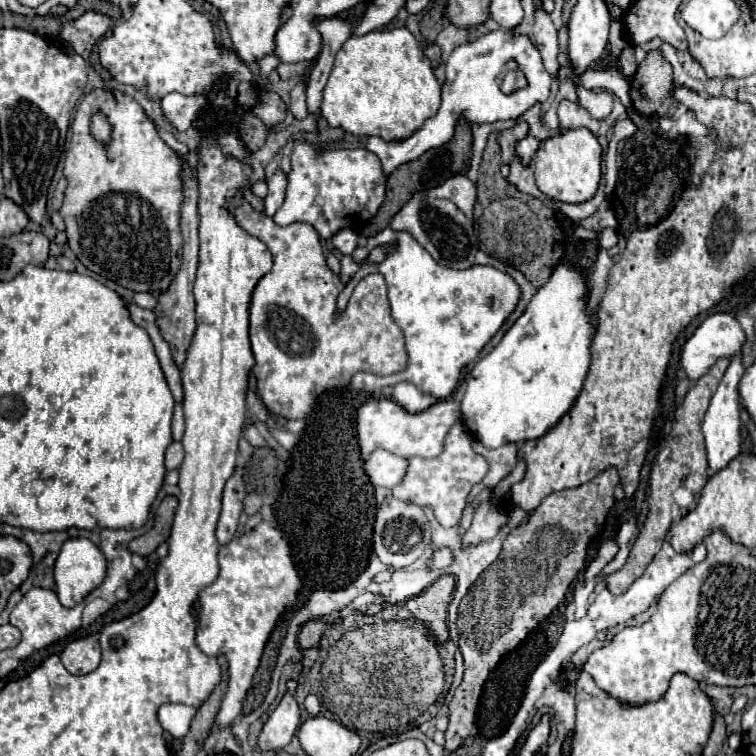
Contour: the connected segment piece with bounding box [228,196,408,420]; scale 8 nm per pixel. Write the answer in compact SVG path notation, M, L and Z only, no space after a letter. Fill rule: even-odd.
M242 196L228 198L228 210L236 218L238 226L266 242L274 256L274 268L258 280L250 300L250 344L256 360L252 374L256 376L258 384L256 392L272 414L288 420L306 418L312 410L314 400L322 392L338 386L344 388L350 382L352 374L364 370L386 376L402 372L408 366L404 334L390 314L386 282L378 272L360 280L358 288L354 290L348 302L348 308L342 312L340 318L334 318L336 296L342 292L342 280L326 266L318 232L310 224L302 222L280 228L278 224L274 224L272 218L254 210Z

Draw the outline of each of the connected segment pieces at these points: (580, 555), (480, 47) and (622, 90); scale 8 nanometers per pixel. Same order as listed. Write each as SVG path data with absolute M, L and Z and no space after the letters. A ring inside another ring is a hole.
M608 468L580 488L546 496L540 508L530 514L528 522L506 536L500 560L492 568L486 568L462 598L458 608L458 634L466 670L450 702L450 724L444 744L448 754L474 729L482 686L502 656L512 652L562 604L570 584L584 570L588 544L604 530L606 518L614 508L614 488L618 482L618 470Z
M496 30L490 32L476 42L468 42L464 46L458 46L448 62L446 62L446 82L442 86L442 104L434 118L428 118L424 128L410 136L408 140L388 144L376 136L368 138L366 150L376 154L382 162L382 172L390 176L398 166L412 162L420 158L430 148L440 148L448 140L452 140L458 120L466 120L468 124L492 124L496 120L510 120L522 116L528 108L532 108L536 102L544 102L550 94L550 82L552 76L546 72L538 48L530 42L526 36L516 36L510 30ZM514 60L518 68L524 72L524 78L528 86L524 90L516 90L512 94L504 94L498 84L498 76L504 70L504 66Z
M590 68L588 72L584 72L584 76L574 76L574 80L584 84L584 88L588 90L594 90L594 88L608 90L616 94L626 108L630 108L630 96L628 96L630 86L618 68L600 68L600 70Z

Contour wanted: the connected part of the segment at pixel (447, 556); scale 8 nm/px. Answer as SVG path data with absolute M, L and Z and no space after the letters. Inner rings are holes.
M440 548L432 556L432 570L434 568L446 568L452 562L454 562L454 552L450 548Z

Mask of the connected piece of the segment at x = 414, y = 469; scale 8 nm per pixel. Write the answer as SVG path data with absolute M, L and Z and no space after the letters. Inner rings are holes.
M460 422L450 428L440 456L408 460L406 474L400 480L400 484L394 486L392 494L398 500L406 500L410 504L430 506L442 526L454 526L462 516L470 488L476 482L480 482L486 476L486 472L488 472L488 464L484 464L484 458L472 450L472 436L468 428Z

